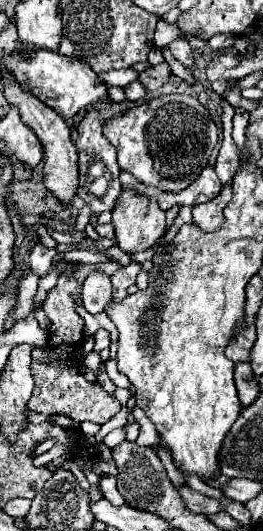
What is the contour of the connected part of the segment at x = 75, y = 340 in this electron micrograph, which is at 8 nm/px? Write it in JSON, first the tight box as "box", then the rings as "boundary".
{"box":[28,263,122,425],"boundary":[[[100,263],[100,265],[84,265],[78,267],[78,275],[74,279],[58,279],[58,285],[48,293],[48,299],[44,303],[44,313],[50,319],[48,325],[48,347],[56,353],[56,363],[32,363],[32,375],[34,375],[34,393],[30,397],[28,409],[34,413],[42,413],[46,417],[50,415],[64,415],[70,417],[76,423],[82,421],[92,421],[104,425],[110,421],[122,405],[102,389],[100,383],[90,383],[82,373],[76,363],[76,357],[80,353],[80,348],[84,340],[84,319],[76,313],[76,301],[74,297],[80,293],[82,279],[90,271],[106,271],[106,275],[112,275],[118,269],[118,263]]]}

